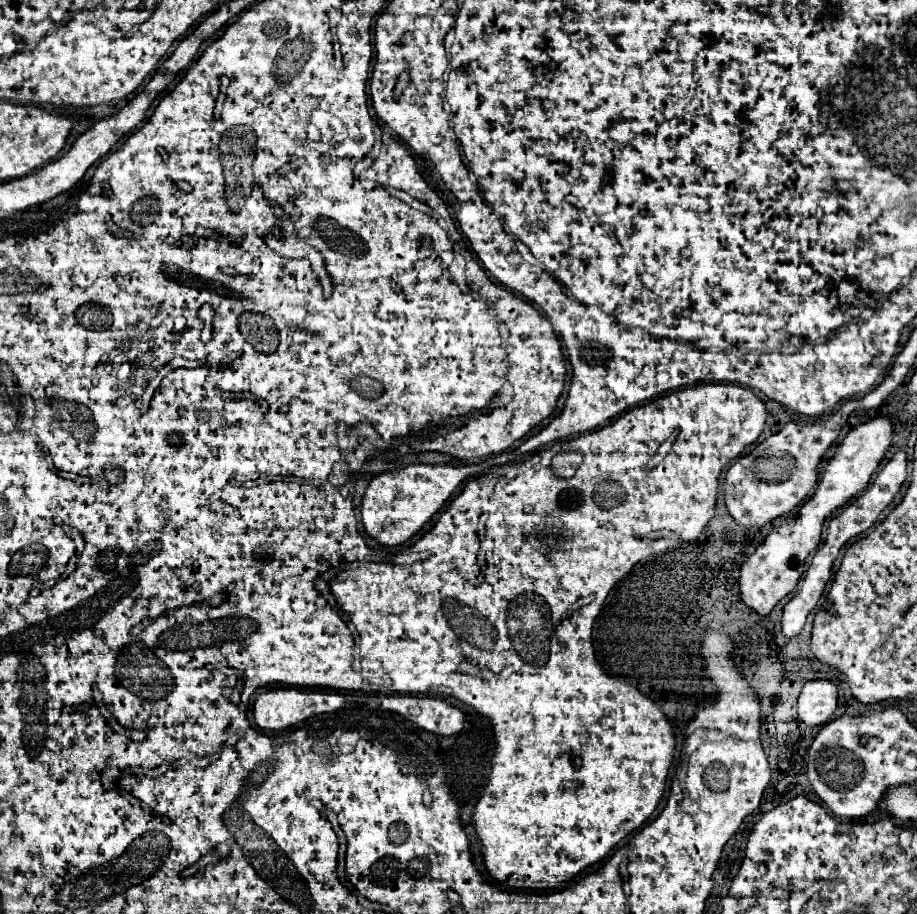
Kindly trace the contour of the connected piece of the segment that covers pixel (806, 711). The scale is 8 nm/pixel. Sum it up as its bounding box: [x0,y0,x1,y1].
[798,679,838,725]

